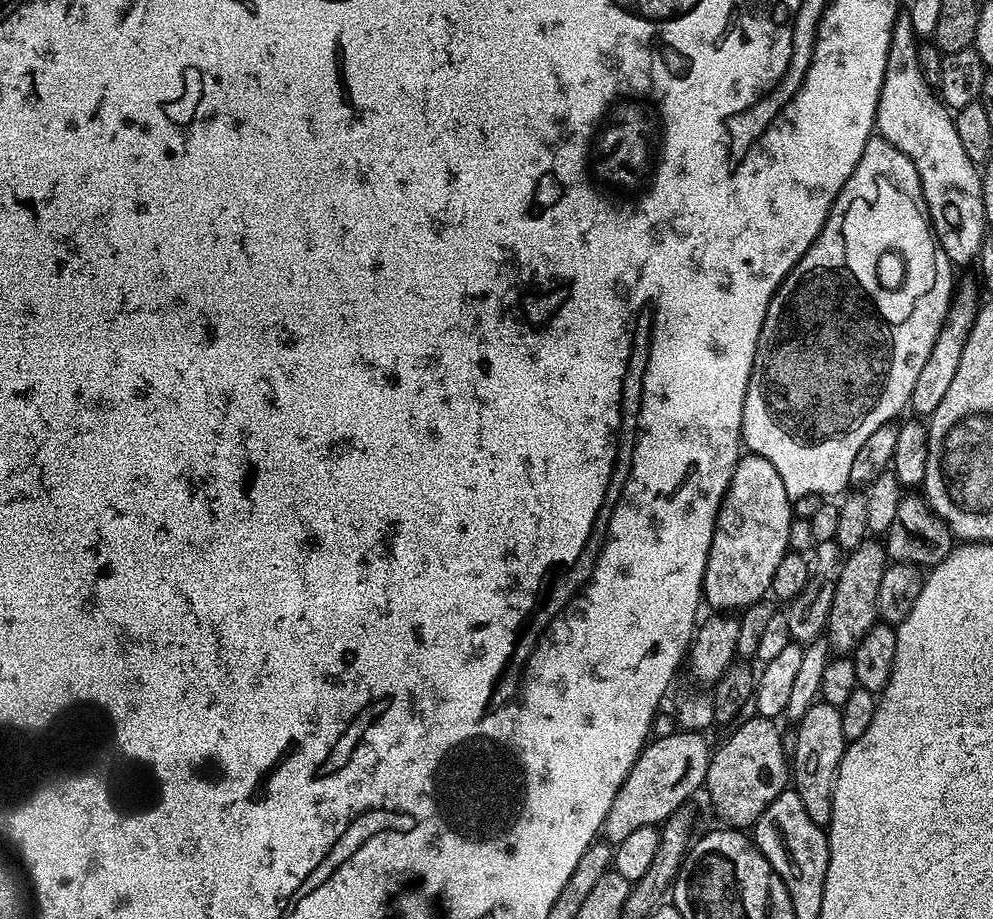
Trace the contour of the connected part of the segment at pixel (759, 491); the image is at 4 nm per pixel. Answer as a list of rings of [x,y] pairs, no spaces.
[[[741,455],[716,515],[702,589],[702,600],[707,607],[709,604],[717,608],[717,613],[732,614],[735,608],[748,608],[771,593],[774,570],[778,570],[778,562],[782,562],[790,548],[788,539],[794,525],[792,504],[782,477],[766,458]]]

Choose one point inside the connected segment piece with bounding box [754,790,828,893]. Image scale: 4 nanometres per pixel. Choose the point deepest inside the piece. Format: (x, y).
(795, 837)

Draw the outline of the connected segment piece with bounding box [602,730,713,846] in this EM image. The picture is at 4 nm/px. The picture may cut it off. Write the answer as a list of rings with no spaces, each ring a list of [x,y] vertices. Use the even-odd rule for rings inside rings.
[[[683,731],[660,736],[657,740],[655,737],[640,751],[640,757],[634,762],[626,782],[622,782],[610,806],[610,814],[606,814],[604,819],[602,836],[609,844],[620,844],[622,838],[626,838],[626,834],[631,834],[633,830],[638,830],[638,826],[663,825],[668,817],[693,799],[691,796],[699,788],[705,787],[713,749],[708,748],[699,731]]]

